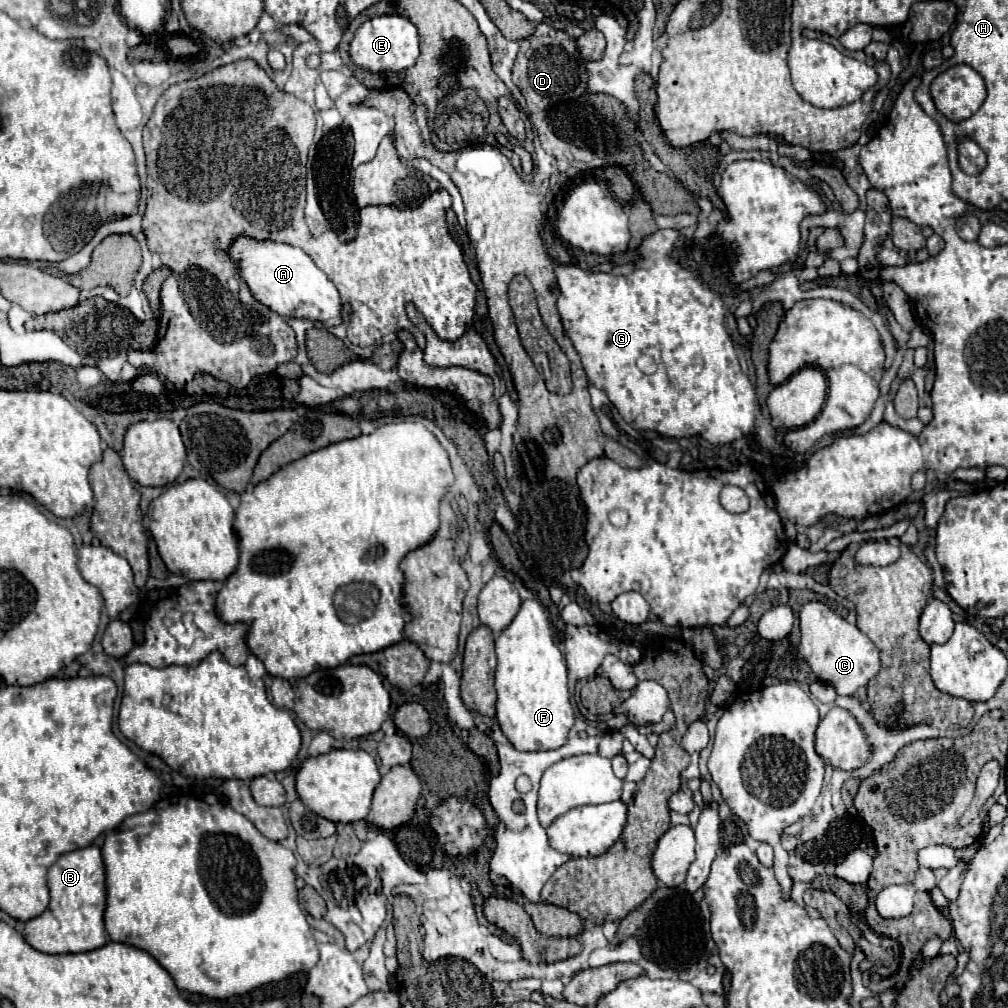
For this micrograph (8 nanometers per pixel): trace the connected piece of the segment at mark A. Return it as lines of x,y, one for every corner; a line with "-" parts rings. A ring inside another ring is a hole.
242,236
232,244
230,256
238,262
240,276
246,280
252,296
270,310
284,318
322,322
324,326
342,324
344,306
338,288
304,250
290,244
278,244
270,240
256,242

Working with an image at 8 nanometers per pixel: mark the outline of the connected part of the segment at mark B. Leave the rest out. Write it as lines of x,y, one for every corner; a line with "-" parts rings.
86,846
62,854
48,870
50,904
48,908
26,922
26,942
46,954
88,952
106,944
104,910
106,910
106,870
98,846

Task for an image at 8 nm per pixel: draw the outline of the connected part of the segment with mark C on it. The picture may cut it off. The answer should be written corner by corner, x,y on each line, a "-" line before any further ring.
808,602
800,610
800,646
798,656
804,658
820,682
830,684
836,694
854,694
860,686
866,686
880,668
878,648
856,626
848,624
842,616
832,612
822,602

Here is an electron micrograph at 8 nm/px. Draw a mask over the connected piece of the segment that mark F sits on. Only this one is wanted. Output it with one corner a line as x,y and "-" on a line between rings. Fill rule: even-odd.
524,600
520,612
512,624
496,638
496,720
510,744
520,752
556,750
568,742
568,734
574,728
574,710
568,692
568,668
564,656
553,638
553,630
544,606
538,600

